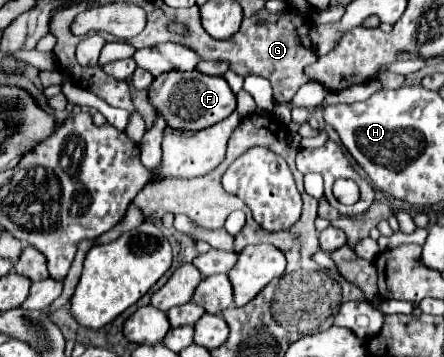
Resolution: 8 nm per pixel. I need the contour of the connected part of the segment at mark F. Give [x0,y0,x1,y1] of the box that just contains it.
[147,70,237,132]

